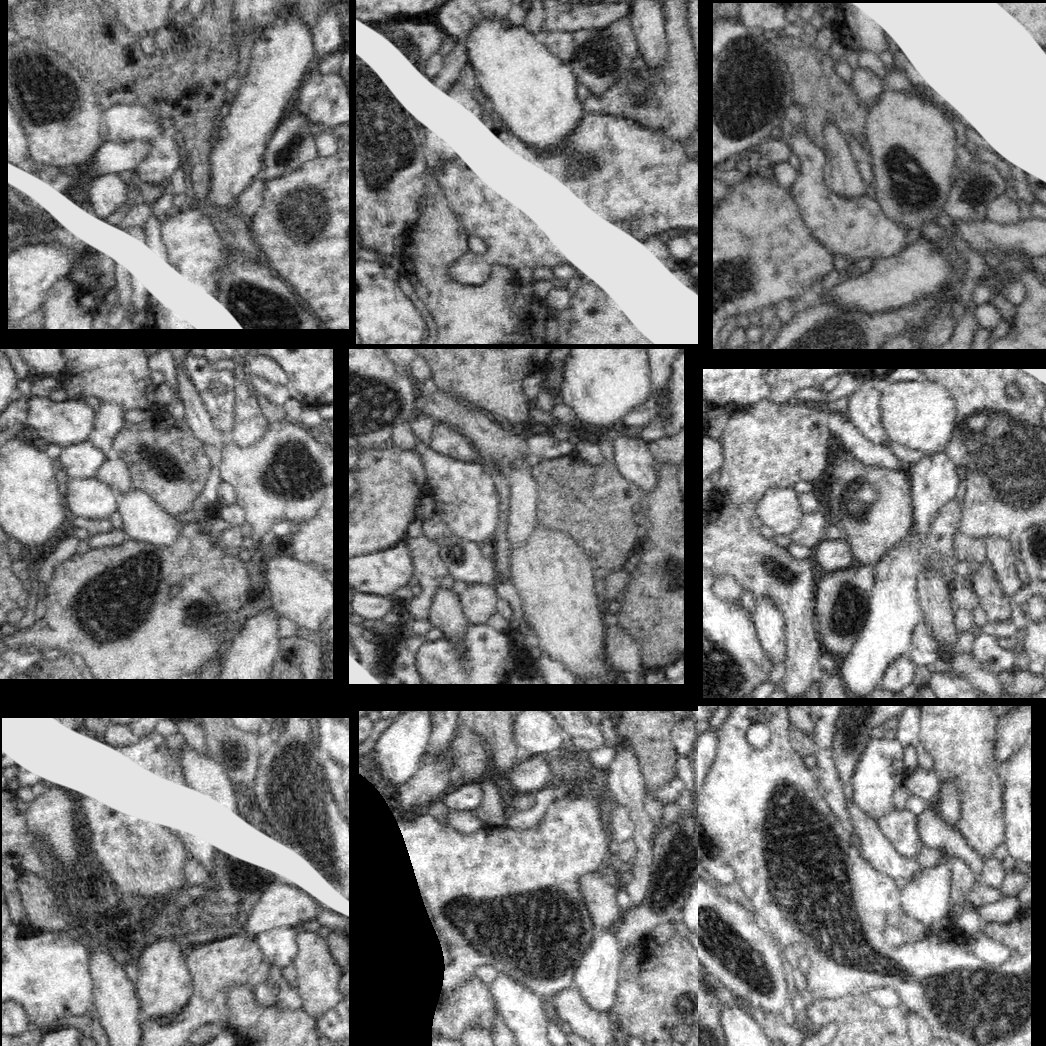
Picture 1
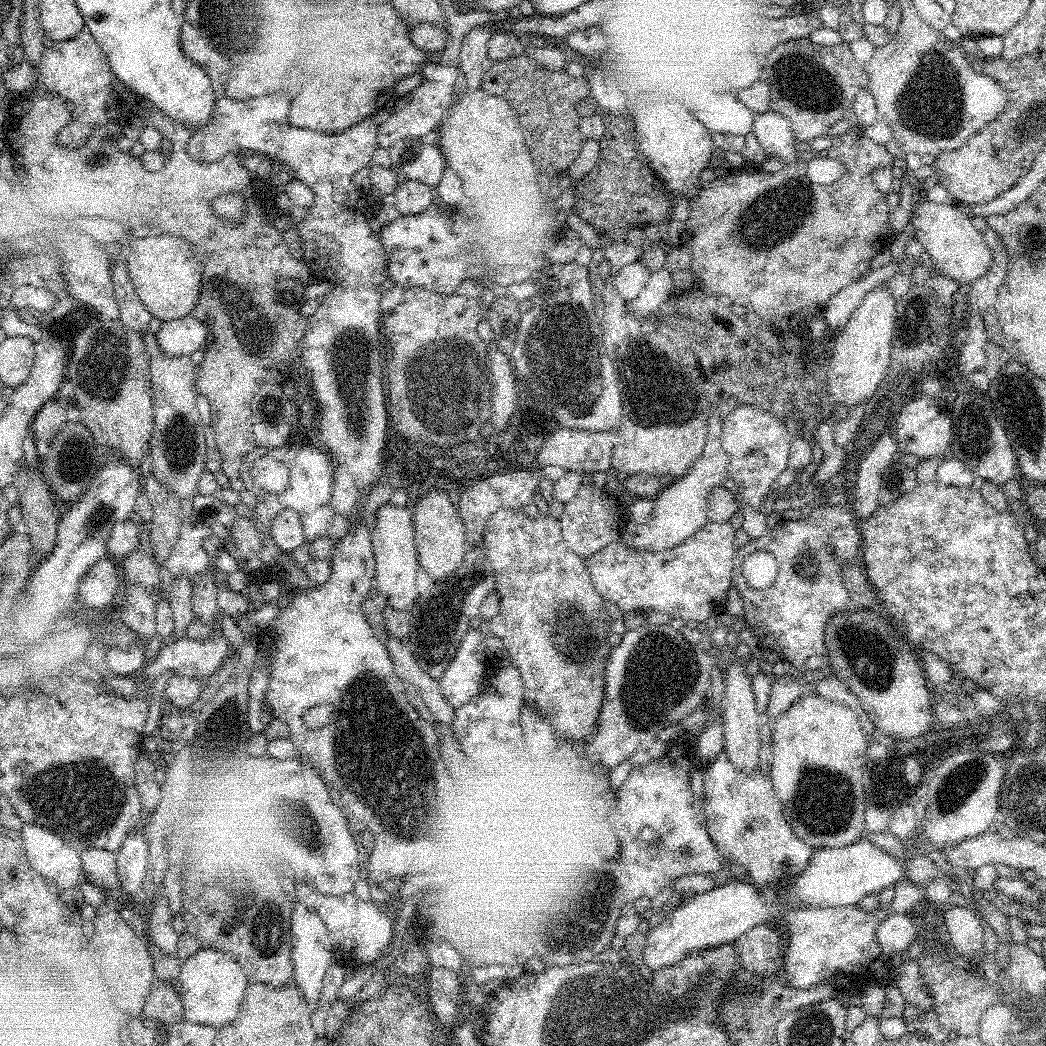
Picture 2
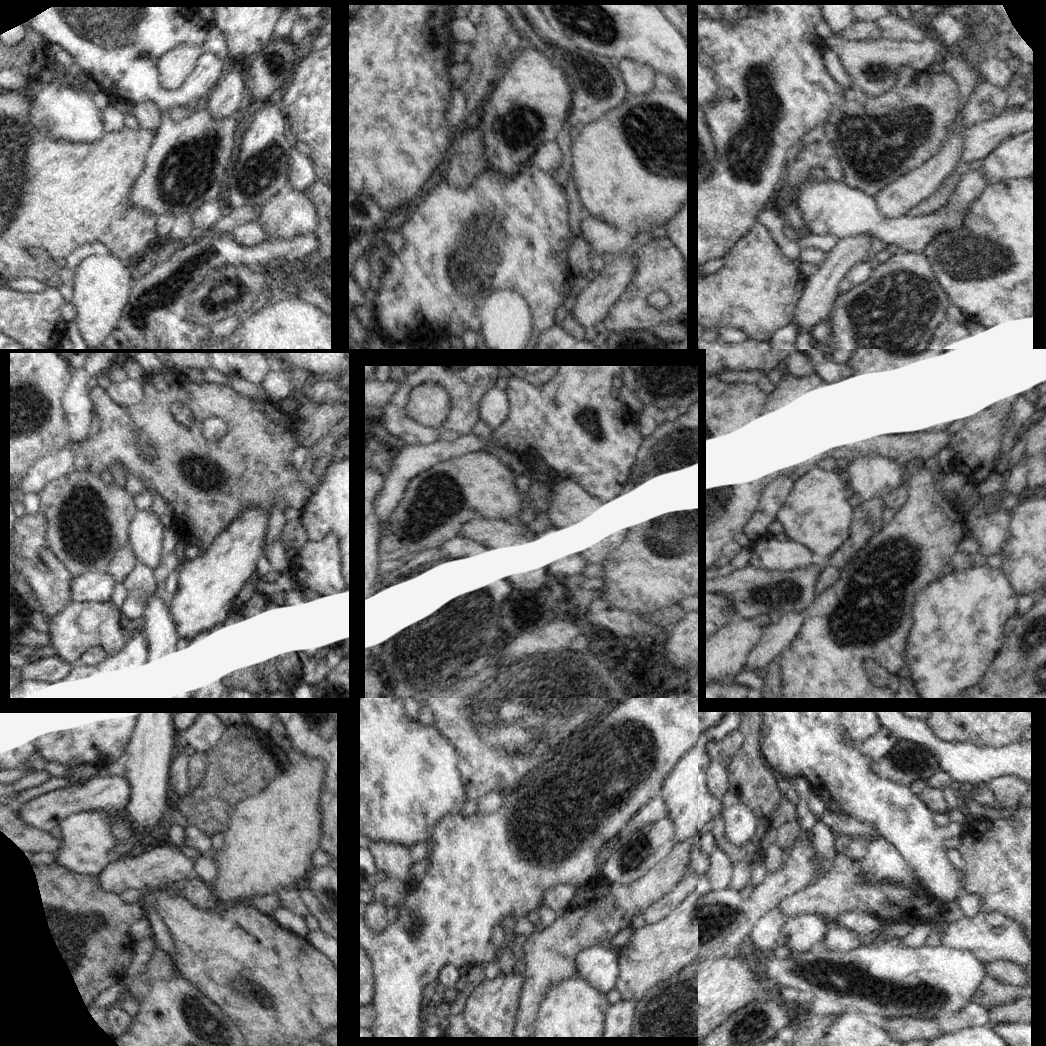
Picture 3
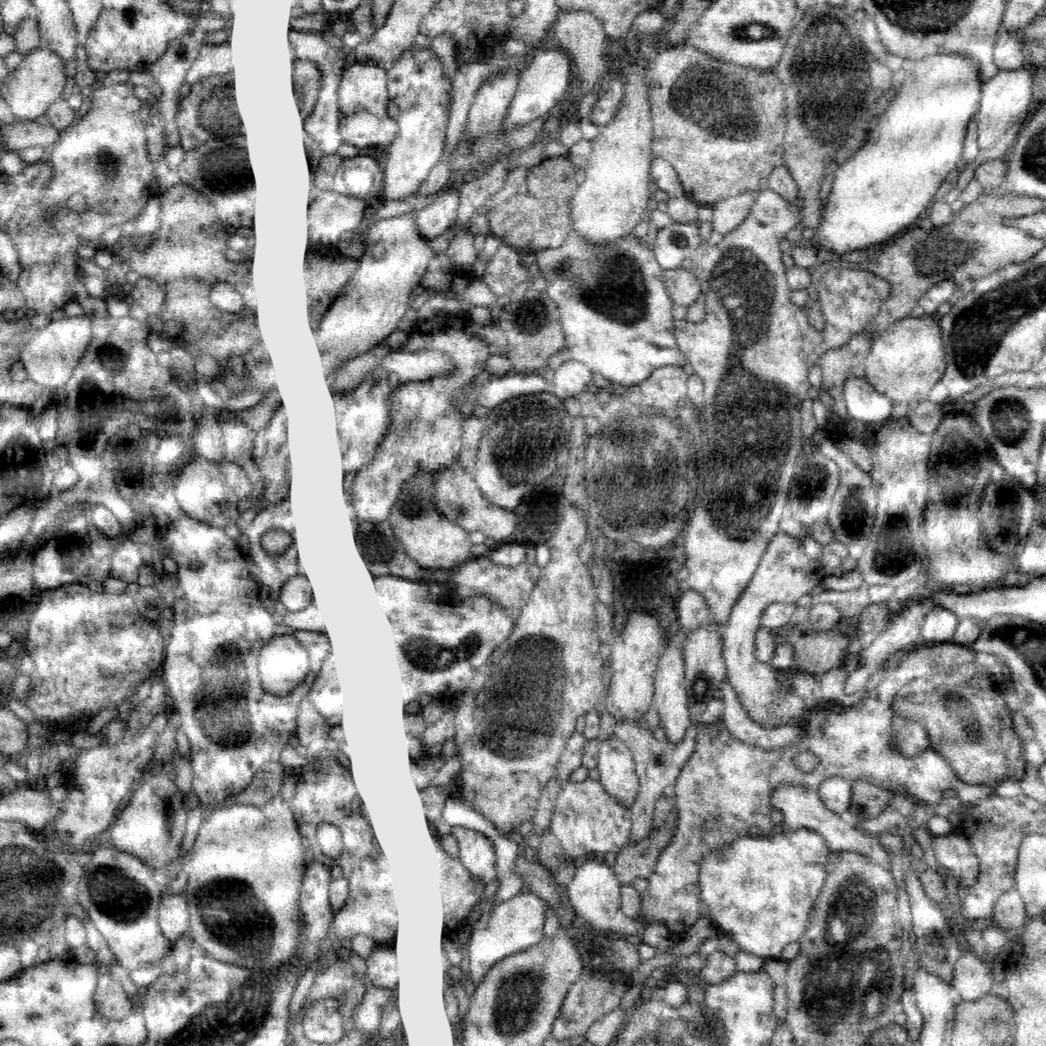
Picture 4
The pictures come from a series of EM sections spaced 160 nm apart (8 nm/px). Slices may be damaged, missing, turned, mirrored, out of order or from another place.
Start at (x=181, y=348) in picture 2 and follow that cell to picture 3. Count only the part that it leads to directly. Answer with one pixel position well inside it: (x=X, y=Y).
(x=600, y=965)

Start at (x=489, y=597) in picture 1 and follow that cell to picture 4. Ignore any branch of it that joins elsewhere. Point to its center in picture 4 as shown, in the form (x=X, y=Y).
(x=682, y=287)

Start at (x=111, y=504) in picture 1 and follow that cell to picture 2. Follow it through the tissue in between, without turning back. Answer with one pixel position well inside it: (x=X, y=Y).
(x=721, y=112)

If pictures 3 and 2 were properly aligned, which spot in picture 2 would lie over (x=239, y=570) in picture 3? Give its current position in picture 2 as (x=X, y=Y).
(x=679, y=196)

